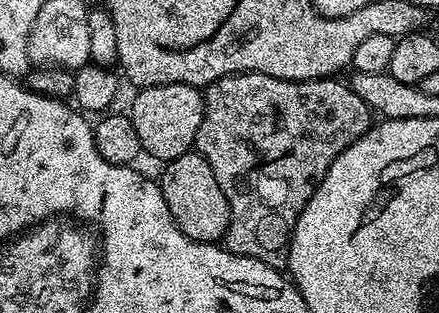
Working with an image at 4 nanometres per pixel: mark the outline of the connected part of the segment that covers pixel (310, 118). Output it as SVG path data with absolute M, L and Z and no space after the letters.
M236 73L204 86L203 96L205 110L195 149L211 163L215 183L219 183L223 195L227 195L230 219L229 230L223 238L224 248L241 257L259 259L259 263L267 263L273 269L284 270L289 260L289 241L303 207L334 159L370 129L371 110L341 79L288 81L262 73Z

